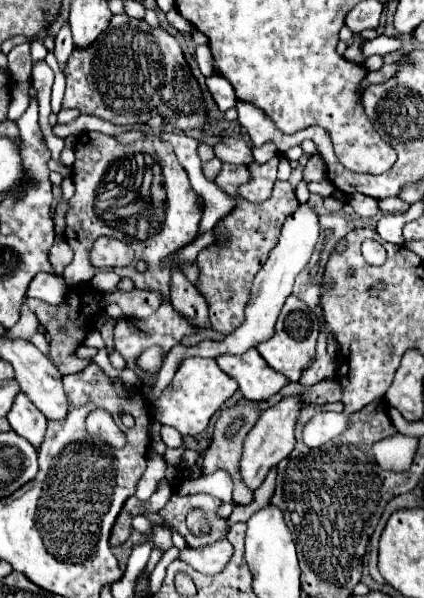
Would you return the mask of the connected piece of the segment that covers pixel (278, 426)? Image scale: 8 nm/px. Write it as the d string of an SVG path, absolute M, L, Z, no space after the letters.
M292 396L292 398L284 398L282 402L278 402L276 406L264 410L258 418L258 422L254 424L254 428L248 432L246 440L244 440L244 448L242 448L242 458L240 458L240 478L242 482L254 492L266 478L266 474L278 466L280 460L284 460L296 440L294 440L294 424L296 424L296 418L300 414L300 408L302 408L302 400Z

